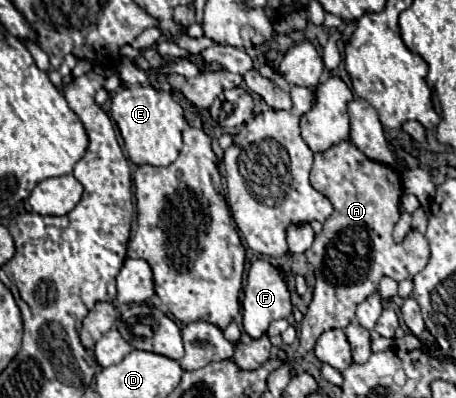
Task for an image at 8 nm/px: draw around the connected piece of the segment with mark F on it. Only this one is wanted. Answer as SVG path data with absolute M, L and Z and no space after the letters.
M265 259L253 261L247 273L247 285L243 289L243 327L247 335L257 339L267 331L271 321L287 319L289 315L291 315L291 297L289 297L287 283L281 279L277 267Z

